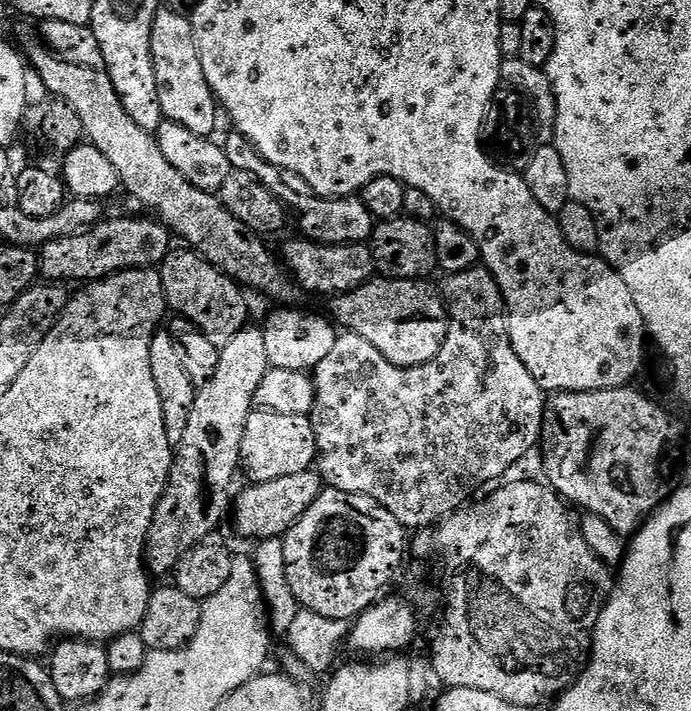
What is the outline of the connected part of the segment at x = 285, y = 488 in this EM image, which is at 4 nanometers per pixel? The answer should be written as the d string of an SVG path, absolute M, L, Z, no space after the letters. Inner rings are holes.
M315 470L302 474L286 474L286 478L252 484L241 496L239 493L235 497L236 528L244 536L256 536L257 541L283 537L298 522L298 518L302 518L302 514L306 514L306 510L314 506L321 491L322 481L319 472Z

